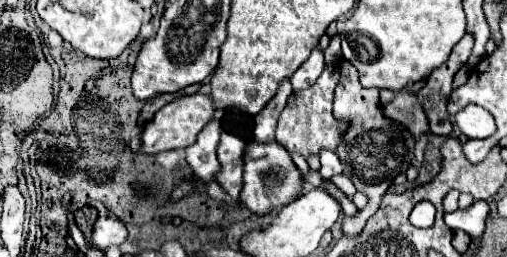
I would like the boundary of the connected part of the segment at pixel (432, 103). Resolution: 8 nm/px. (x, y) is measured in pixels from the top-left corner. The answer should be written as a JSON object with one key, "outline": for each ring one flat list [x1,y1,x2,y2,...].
{"outline":[[465,33,461,37,461,41,453,47,453,53,449,55,449,59,441,67,437,67,437,71,433,71,433,75,429,75,425,87,417,93,419,103,427,115,431,133,435,133,435,135,453,133,453,121,451,121,451,115,447,113,447,101,453,91,453,87,451,87,453,75,469,59,473,43,475,43,473,39,475,39,473,33]]}

